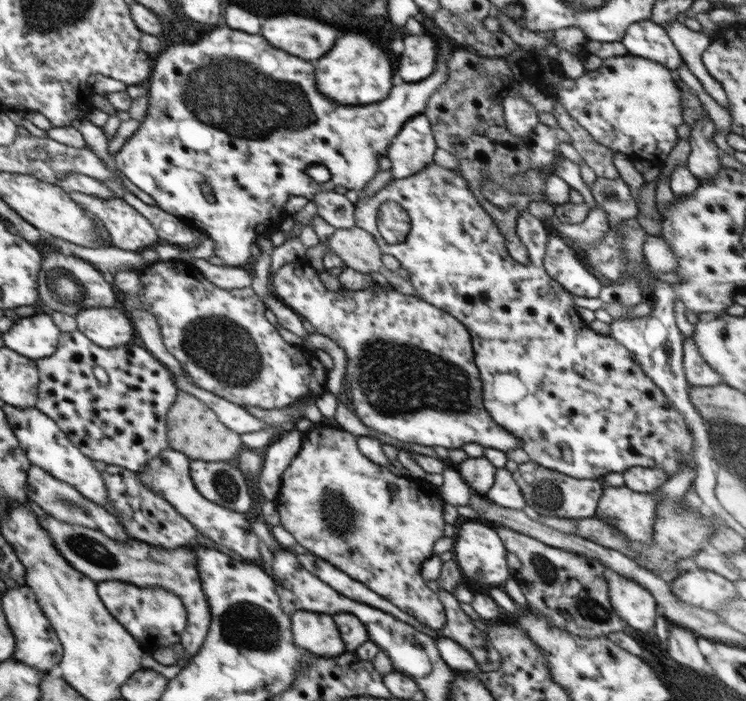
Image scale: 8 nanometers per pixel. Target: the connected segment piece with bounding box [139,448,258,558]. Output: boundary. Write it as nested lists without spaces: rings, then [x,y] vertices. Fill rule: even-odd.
[[[168,448],[147,462],[146,468],[139,473],[139,478],[142,478],[154,494],[165,498],[184,518],[187,518],[198,532],[238,552],[244,558],[258,558],[258,536],[252,532],[250,520],[244,518],[244,514],[236,514],[234,510],[226,510],[222,506],[208,502],[195,487],[189,469],[190,461],[185,454]]]

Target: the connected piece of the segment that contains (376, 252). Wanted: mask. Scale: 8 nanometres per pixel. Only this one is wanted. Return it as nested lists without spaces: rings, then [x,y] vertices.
[[[354,225],[352,228],[336,229],[335,233],[326,242],[319,241],[316,246],[308,248],[305,253],[305,259],[316,271],[323,272],[326,270],[323,266],[323,256],[326,251],[332,251],[334,254],[337,254],[347,268],[352,268],[352,270],[362,273],[380,272],[380,274],[385,276],[389,285],[397,292],[406,295],[416,295],[416,291],[408,280],[402,278],[398,272],[392,272],[384,267],[382,263],[383,250],[376,243],[374,236],[359,226]]]

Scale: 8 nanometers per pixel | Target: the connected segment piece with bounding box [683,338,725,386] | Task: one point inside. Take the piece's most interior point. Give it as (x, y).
(698, 372)

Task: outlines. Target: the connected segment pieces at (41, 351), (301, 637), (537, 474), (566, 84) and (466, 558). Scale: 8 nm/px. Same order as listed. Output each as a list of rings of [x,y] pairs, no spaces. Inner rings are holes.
[[[37,314],[20,318],[1,338],[5,348],[38,361],[56,353],[61,336],[62,331],[50,316]]]
[[[297,610],[290,618],[296,646],[317,656],[338,656],[344,653],[344,642],[330,616]]]
[[[532,460],[519,464],[513,476],[524,502],[527,502],[526,510],[535,510],[536,514],[542,517],[544,515],[573,519],[594,517],[603,491],[600,480],[572,478],[567,474],[540,466]]]
[[[628,54],[626,56],[614,56],[602,59],[600,68],[597,68],[597,70],[594,71],[588,71],[580,77],[580,79],[567,79],[560,84],[557,84],[557,86],[548,87],[544,85],[541,88],[546,94],[552,96],[552,98],[556,97],[561,102],[561,105],[568,111],[568,114],[571,114],[572,118],[576,119],[576,122],[579,122],[580,126],[583,126],[594,137],[594,140],[611,148],[614,153],[627,154],[632,159],[640,158],[645,161],[645,163],[649,163],[650,160],[660,160],[660,162],[665,162],[668,155],[671,153],[671,150],[676,146],[677,141],[680,139],[676,128],[684,123],[684,120],[682,119],[682,106],[680,105],[682,90],[673,80],[672,73],[673,72],[668,71],[668,68],[654,62],[653,60]]]
[[[470,520],[468,524],[462,523],[456,544],[454,544],[454,554],[456,554],[456,561],[461,572],[484,584],[494,584],[494,586],[502,584],[503,586],[513,576],[506,563],[506,550],[502,546],[502,540],[492,528],[482,526],[482,521]]]

